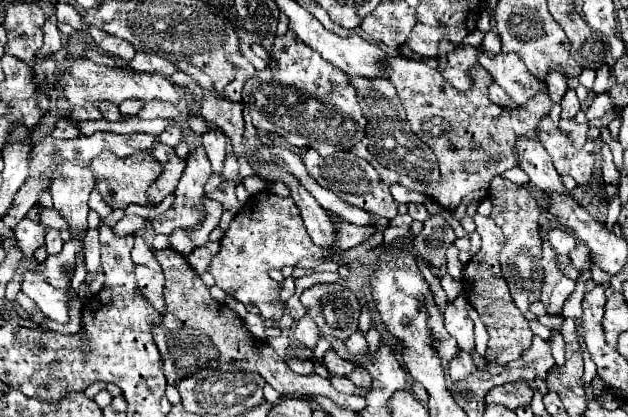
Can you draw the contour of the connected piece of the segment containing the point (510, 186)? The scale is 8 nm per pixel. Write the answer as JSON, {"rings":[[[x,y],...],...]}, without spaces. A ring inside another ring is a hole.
{"rings":[[[496,176],[490,183],[488,196],[491,198],[493,210],[491,218],[503,230],[505,246],[499,256],[499,264],[503,270],[503,278],[509,284],[513,302],[525,314],[531,304],[539,300],[543,288],[543,268],[541,268],[541,238],[539,238],[539,208],[533,196],[525,186],[517,186],[503,176]]]}

